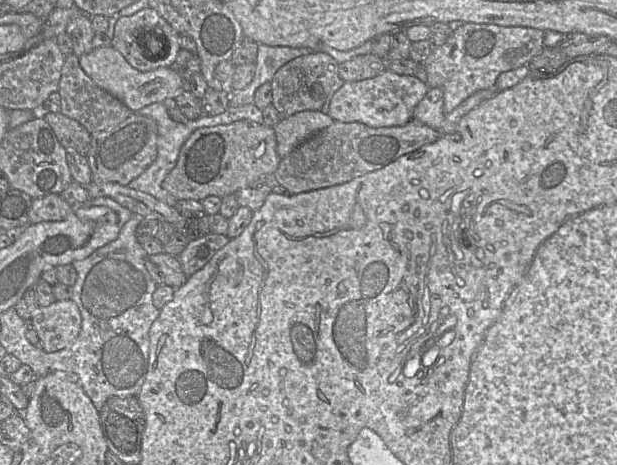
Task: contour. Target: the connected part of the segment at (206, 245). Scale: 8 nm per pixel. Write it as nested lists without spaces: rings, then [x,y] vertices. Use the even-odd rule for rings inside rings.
[[[211,232],[189,240],[184,250],[178,256],[175,256],[178,258],[187,279],[203,268],[229,240],[230,238],[227,235]]]

